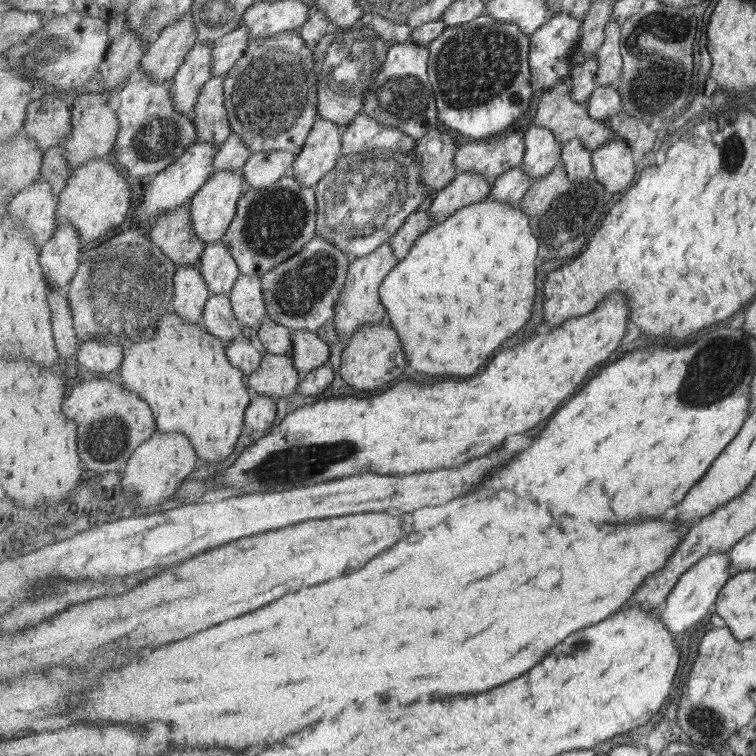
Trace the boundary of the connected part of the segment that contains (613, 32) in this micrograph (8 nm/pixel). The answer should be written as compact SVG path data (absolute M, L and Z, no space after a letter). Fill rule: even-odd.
M612 19L605 29L605 41L595 57L599 60L599 74L597 83L599 86L616 84L623 75L624 60L619 53L623 48L620 46L622 35L621 22Z

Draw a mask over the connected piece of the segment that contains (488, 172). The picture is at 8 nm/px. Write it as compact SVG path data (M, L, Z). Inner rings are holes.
M507 132L488 137L483 142L461 145L455 155L455 164L459 173L477 171L493 182L505 172L520 166L526 150L524 136Z

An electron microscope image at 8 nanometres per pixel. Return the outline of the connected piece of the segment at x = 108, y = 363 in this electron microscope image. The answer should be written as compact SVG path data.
M85 340L77 358L82 367L105 376L122 366L124 350L119 344L109 344L109 340Z

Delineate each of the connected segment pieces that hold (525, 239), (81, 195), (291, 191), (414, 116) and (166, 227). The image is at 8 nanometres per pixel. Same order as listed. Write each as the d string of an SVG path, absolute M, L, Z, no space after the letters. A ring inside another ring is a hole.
M487 199L483 202L477 202L457 210L447 220L434 225L425 235L421 235L411 252L393 268L393 270L385 277L381 283L381 302L387 308L387 319L391 322L391 326L397 330L397 334L401 336L405 354L409 358L409 366L415 368L415 372L419 374L427 374L427 376L473 376L481 370L481 366L495 354L495 350L511 336L515 336L533 316L533 302L535 302L535 294L537 294L537 286L535 286L535 272L537 272L537 256L540 256L540 242L533 234L533 228L530 224L529 216L520 205L503 204L497 200Z
M111 150L107 157L87 160L79 168L73 170L67 186L60 193L56 218L58 226L73 224L81 236L82 245L107 236L117 226L120 230L129 230L130 178L125 168L121 168L117 162L114 150Z
M288 174L267 188L247 188L239 201L237 216L223 238L241 275L263 276L299 254L317 236L316 189L307 188Z
M412 40L392 45L383 68L375 77L375 87L365 99L362 112L385 127L400 128L405 135L418 141L440 128L435 89L428 73L429 55L431 52L427 46L419 46Z
M192 202L179 206L177 210L171 210L163 214L155 226L148 229L152 242L169 256L176 266L198 264L201 260L205 244L202 242L191 214Z

